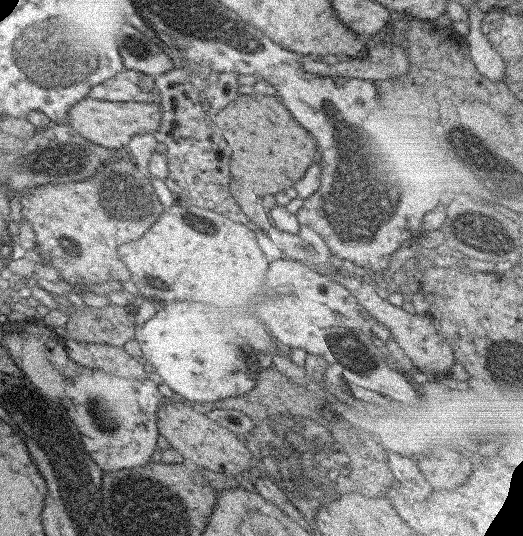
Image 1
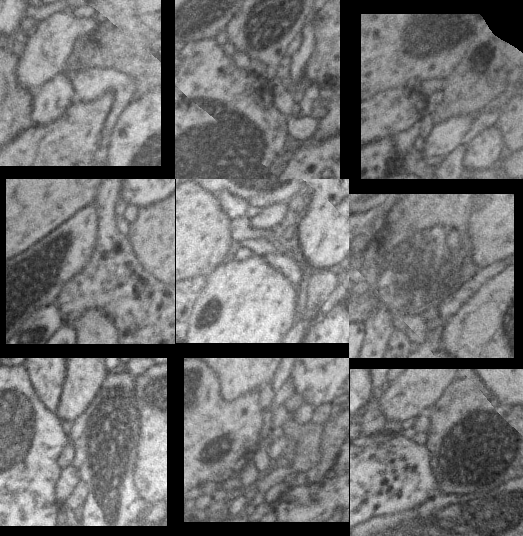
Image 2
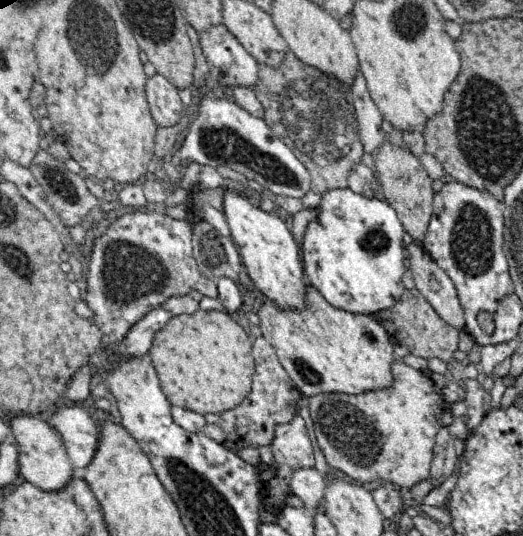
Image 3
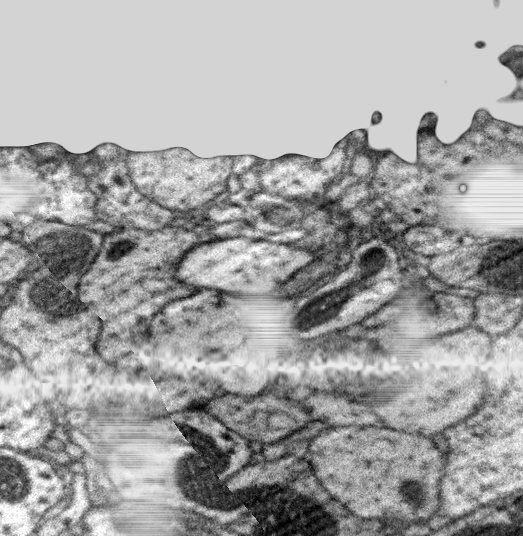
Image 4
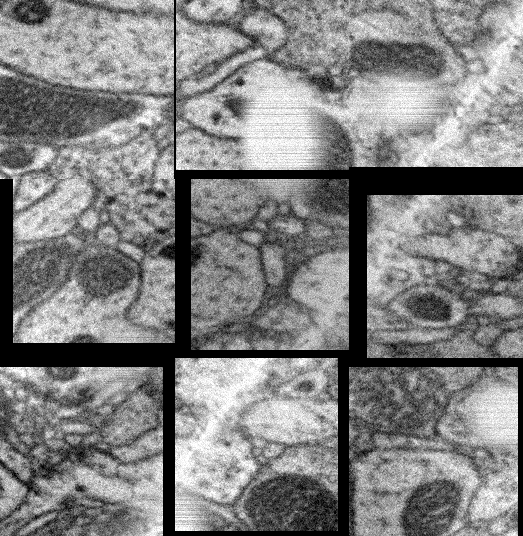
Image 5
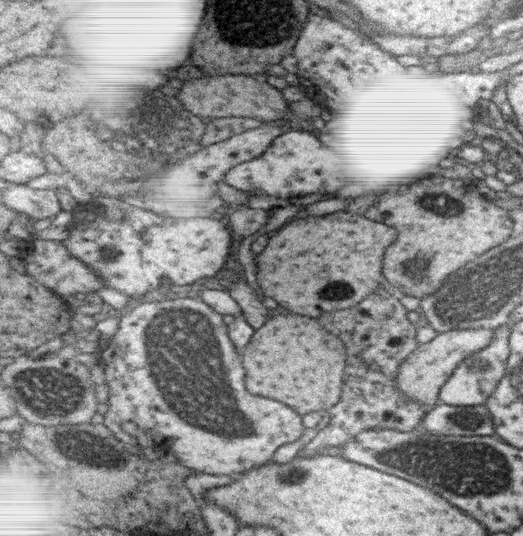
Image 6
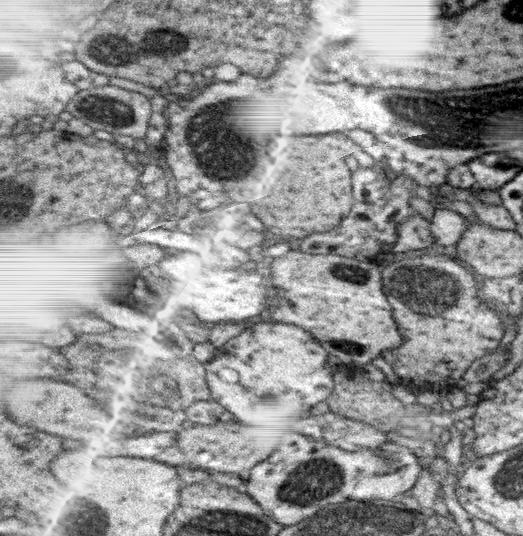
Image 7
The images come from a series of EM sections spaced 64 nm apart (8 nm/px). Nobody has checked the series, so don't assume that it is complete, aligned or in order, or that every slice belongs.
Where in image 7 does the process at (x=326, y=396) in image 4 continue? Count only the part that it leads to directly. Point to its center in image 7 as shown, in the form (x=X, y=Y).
(x=149, y=446)

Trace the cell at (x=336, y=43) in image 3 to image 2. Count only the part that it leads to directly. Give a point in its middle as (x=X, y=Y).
(x=506, y=212)

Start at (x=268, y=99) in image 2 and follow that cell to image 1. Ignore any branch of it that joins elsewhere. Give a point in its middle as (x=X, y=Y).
(x=376, y=191)

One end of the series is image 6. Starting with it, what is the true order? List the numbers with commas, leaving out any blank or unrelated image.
6, 2, 5, 1, 7, 3, 4

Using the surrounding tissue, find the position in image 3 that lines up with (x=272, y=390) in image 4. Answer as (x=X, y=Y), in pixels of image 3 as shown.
(x=382, y=194)

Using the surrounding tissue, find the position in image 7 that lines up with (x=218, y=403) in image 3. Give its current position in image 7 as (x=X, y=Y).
(x=345, y=182)

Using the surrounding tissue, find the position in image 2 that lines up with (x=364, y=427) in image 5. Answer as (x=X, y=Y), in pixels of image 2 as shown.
(x=420, y=315)

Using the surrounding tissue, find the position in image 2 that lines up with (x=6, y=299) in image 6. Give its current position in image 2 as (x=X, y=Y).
(x=394, y=51)

